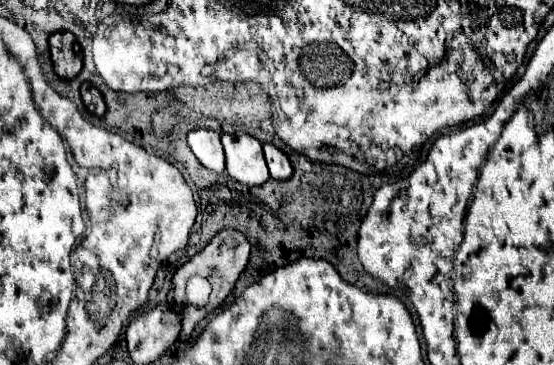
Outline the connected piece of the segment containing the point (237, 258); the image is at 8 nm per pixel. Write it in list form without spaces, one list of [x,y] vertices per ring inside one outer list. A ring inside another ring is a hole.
[[[224,228],[224,230],[220,230],[220,232],[206,244],[206,248],[202,248],[196,256],[192,256],[186,264],[182,264],[182,266],[176,270],[176,274],[174,274],[174,278],[172,278],[172,290],[170,290],[170,294],[168,294],[168,302],[170,302],[170,306],[172,306],[176,312],[182,312],[182,316],[184,316],[180,340],[188,340],[190,334],[192,334],[192,330],[196,328],[196,324],[198,324],[206,314],[210,314],[214,308],[218,308],[218,306],[222,304],[222,300],[230,294],[230,290],[234,288],[238,276],[240,276],[242,270],[246,268],[248,256],[250,256],[250,242],[248,242],[248,238],[246,238],[242,232],[238,232],[238,230]],[[194,274],[206,276],[206,278],[210,280],[210,284],[212,284],[212,296],[210,296],[210,302],[208,302],[204,308],[192,306],[192,304],[186,300],[186,292],[184,292],[184,290],[186,290],[186,282],[188,282],[188,278],[194,276]]]

